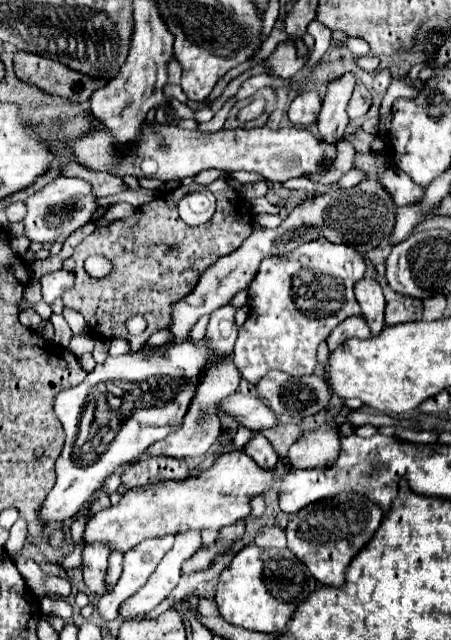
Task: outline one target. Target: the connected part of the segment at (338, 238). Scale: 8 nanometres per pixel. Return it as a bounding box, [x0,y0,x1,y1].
[168,132,396,344]

